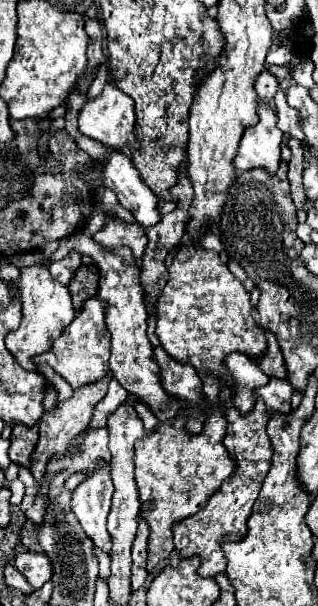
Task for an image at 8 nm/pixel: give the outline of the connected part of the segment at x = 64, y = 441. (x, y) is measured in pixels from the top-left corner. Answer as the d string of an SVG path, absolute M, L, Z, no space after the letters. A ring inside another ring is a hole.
M109 372L103 380L77 388L69 400L57 402L57 406L53 410L59 410L59 414L43 414L43 418L39 420L39 442L37 442L37 448L31 456L31 474L37 478L37 482L43 480L45 466L47 466L49 458L55 454L65 454L67 448L71 446L71 440L75 436L79 436L89 426L89 422L93 418L93 410L95 410L97 402L103 400L103 396L107 394L107 386L109 386L111 378L113 378L113 374Z

